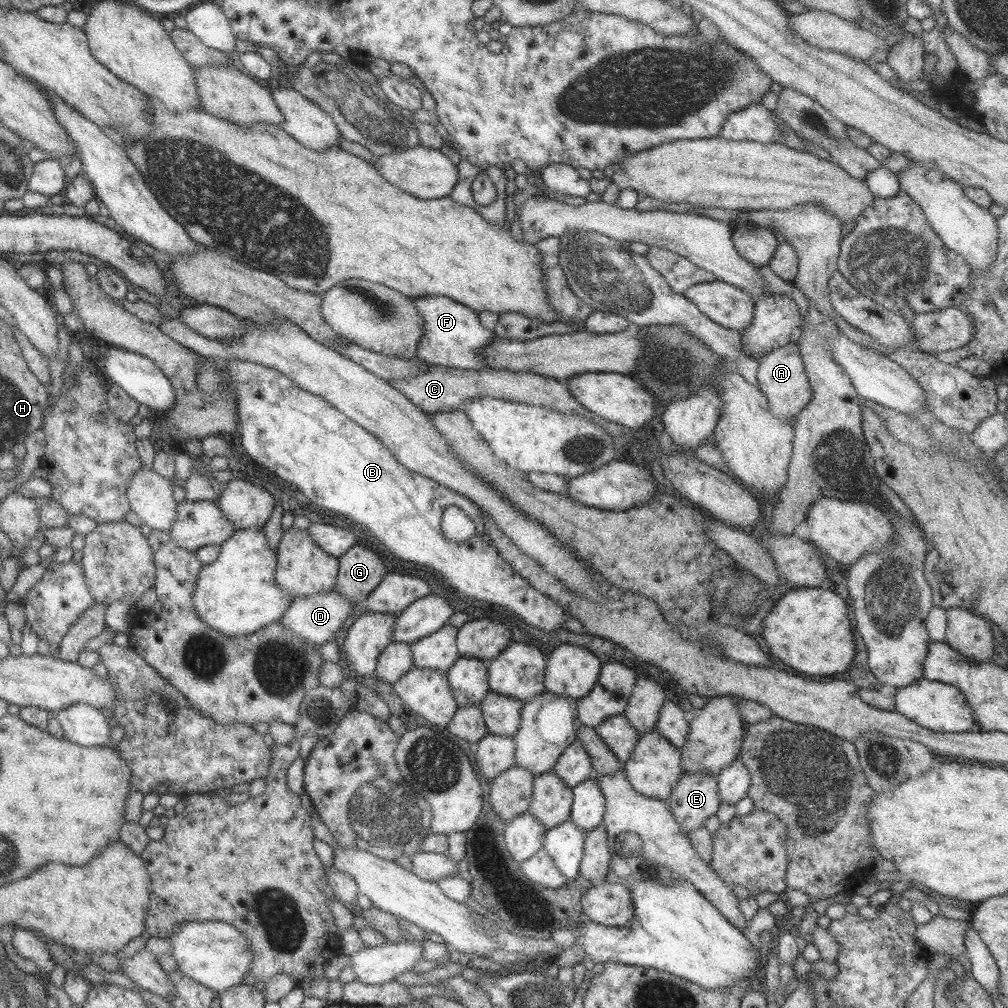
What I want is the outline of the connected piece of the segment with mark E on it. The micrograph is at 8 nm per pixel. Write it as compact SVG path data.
M708 772L686 773L680 776L677 784L673 788L672 794L668 798L670 812L680 824L680 830L690 836L692 830L704 825L710 816L718 812L720 808L720 796L718 796L718 778Z

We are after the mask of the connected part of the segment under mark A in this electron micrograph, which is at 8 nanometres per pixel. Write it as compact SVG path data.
M798 342L780 346L759 359L758 388L767 397L769 410L785 420L794 419L812 401L813 393Z

